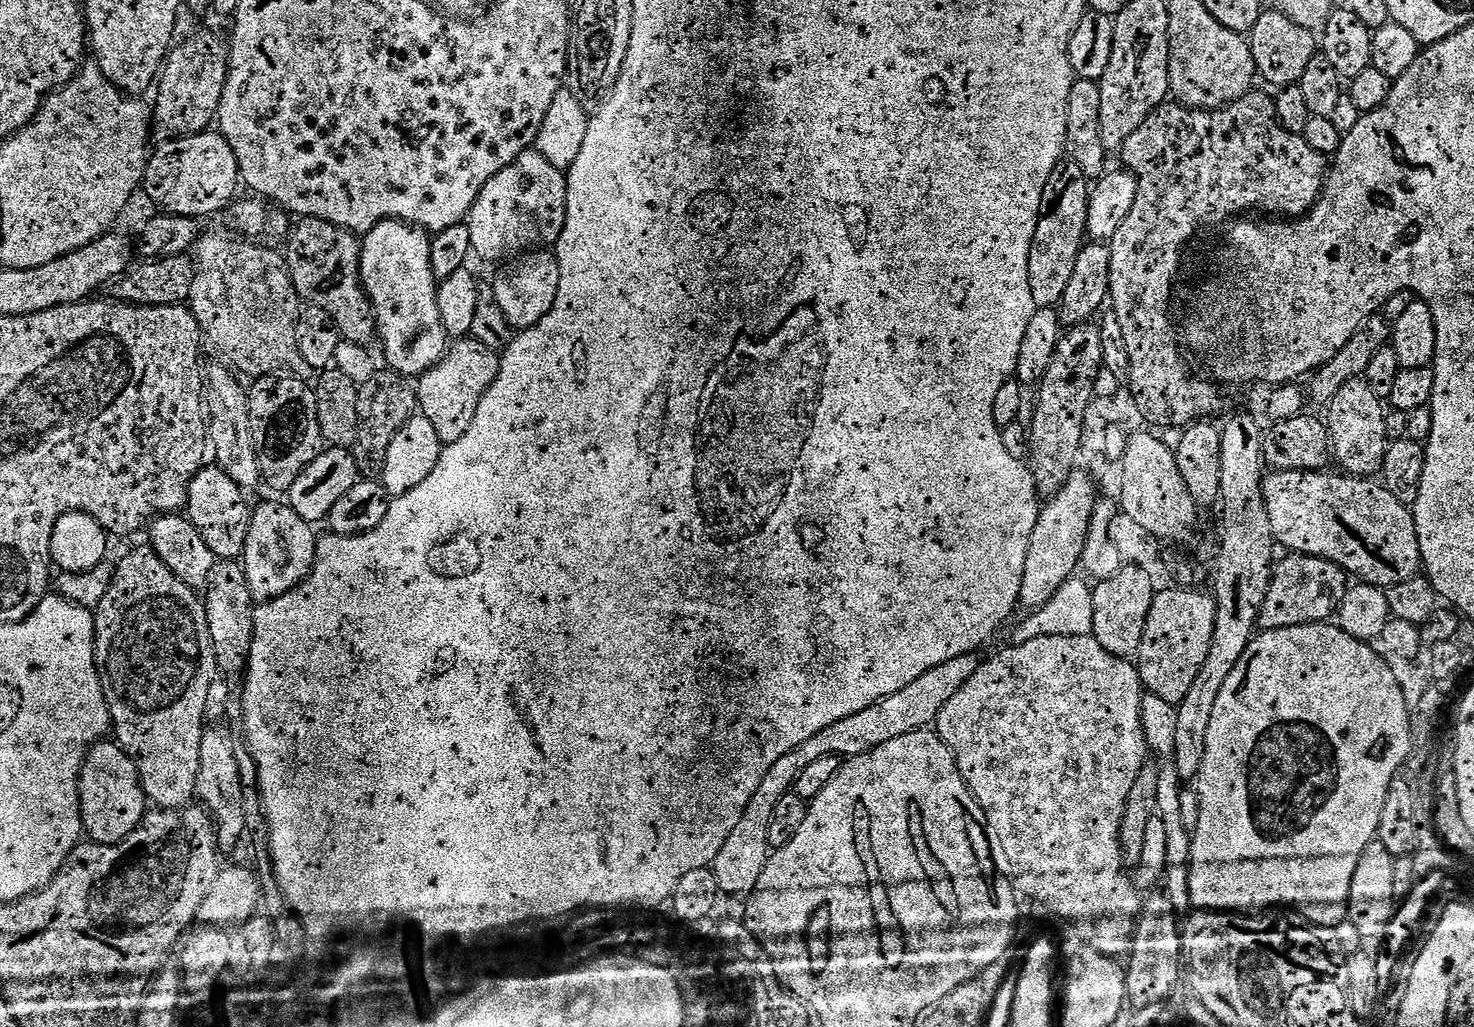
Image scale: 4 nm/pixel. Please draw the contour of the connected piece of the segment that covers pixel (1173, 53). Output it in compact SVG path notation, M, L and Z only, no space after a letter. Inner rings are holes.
M1172 12L1168 16L1168 28L1166 24L1166 88L1172 91L1171 99L1179 105L1186 108L1194 109L1213 109L1221 108L1226 104L1231 103L1241 96L1245 96L1253 91L1252 80L1254 81L1254 69L1252 67L1251 56L1248 52L1247 41L1245 37L1239 32L1229 32L1226 28L1217 26L1207 15L1196 12Z

